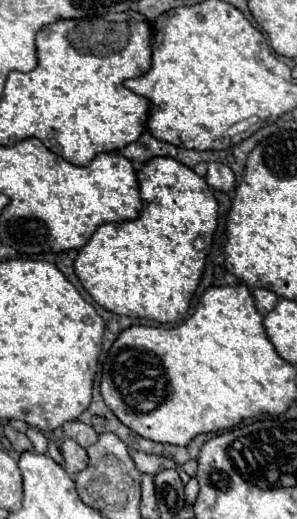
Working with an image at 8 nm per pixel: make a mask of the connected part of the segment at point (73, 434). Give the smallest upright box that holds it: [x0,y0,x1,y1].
[64,420,98,448]

